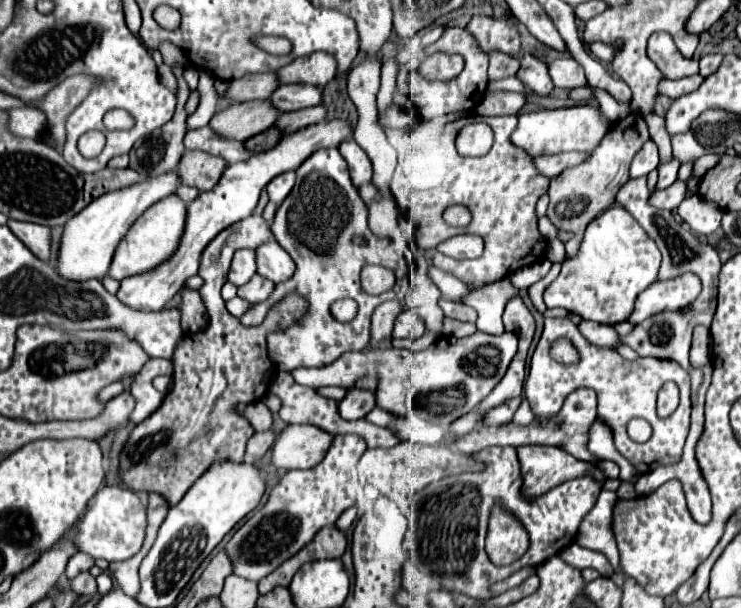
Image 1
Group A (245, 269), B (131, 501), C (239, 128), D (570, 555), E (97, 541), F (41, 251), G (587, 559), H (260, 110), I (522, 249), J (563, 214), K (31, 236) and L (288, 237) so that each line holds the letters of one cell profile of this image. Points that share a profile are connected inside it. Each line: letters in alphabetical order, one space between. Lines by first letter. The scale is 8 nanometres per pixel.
A
B E
C H
D G
F K
I
J
L

